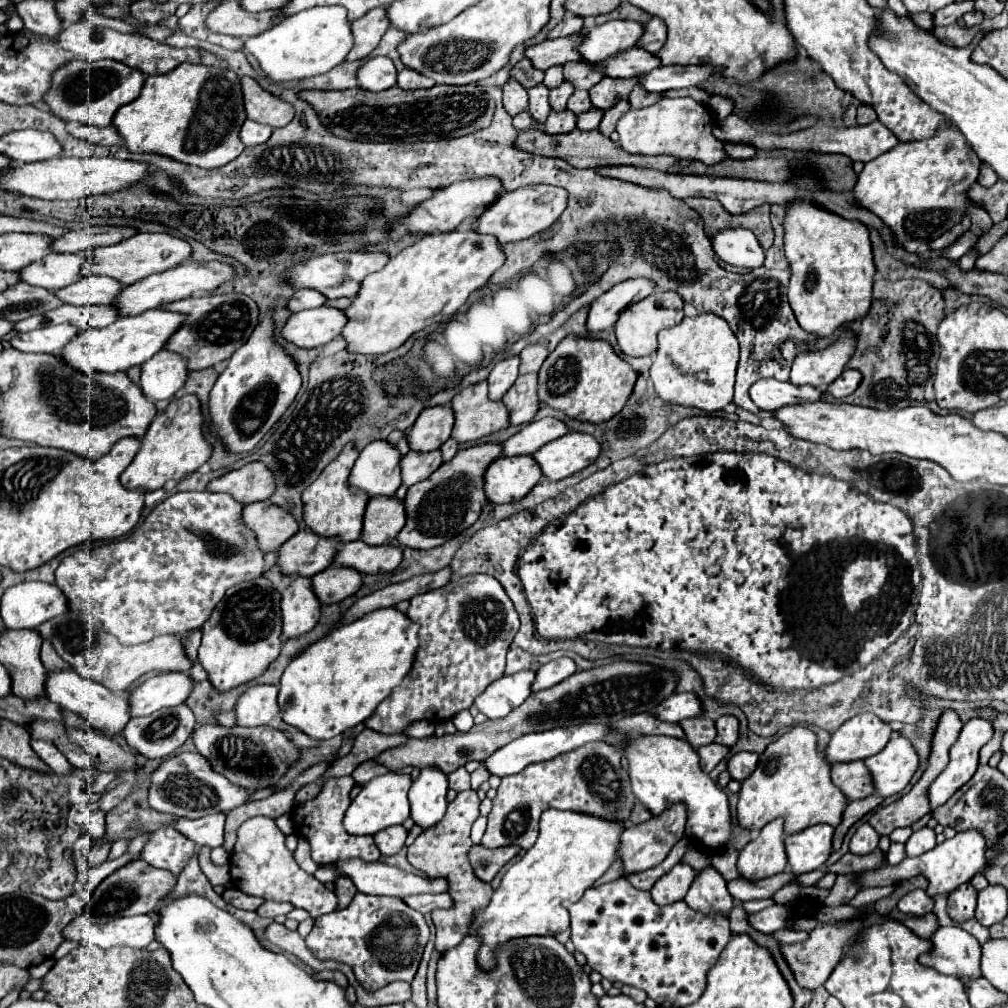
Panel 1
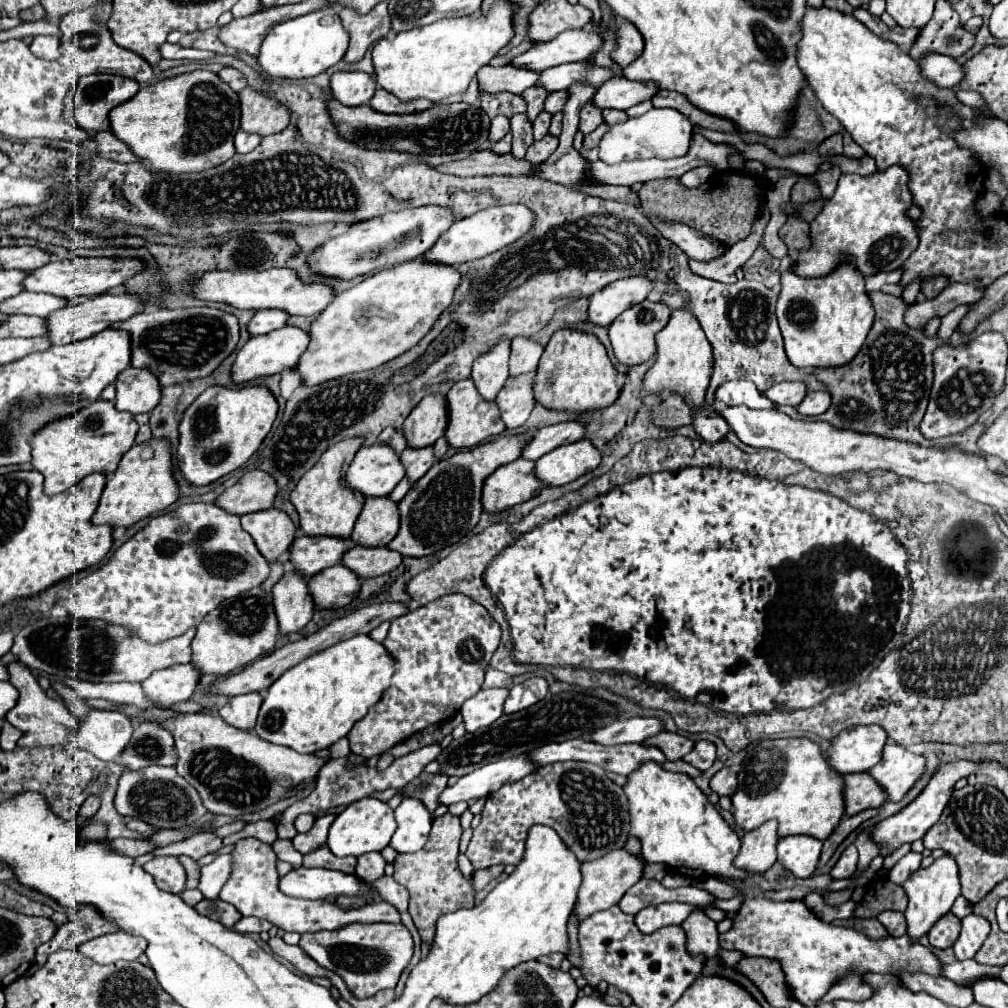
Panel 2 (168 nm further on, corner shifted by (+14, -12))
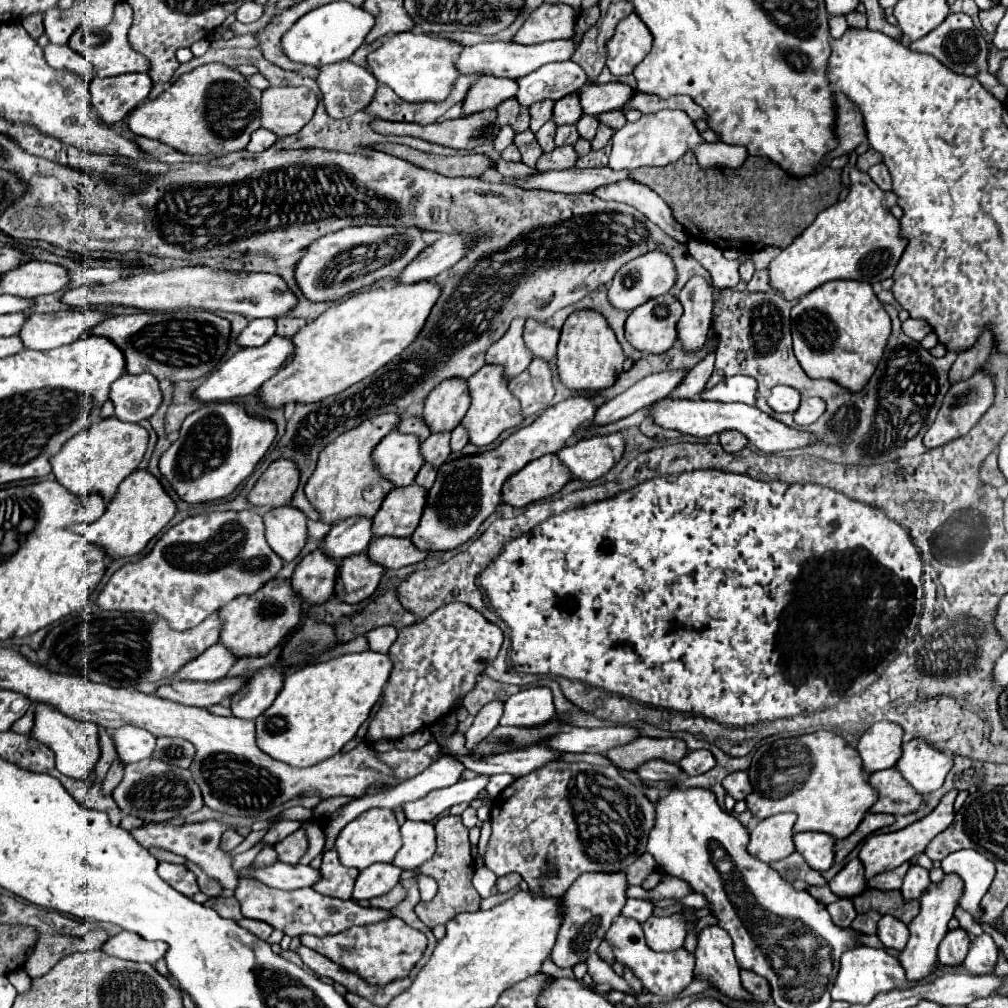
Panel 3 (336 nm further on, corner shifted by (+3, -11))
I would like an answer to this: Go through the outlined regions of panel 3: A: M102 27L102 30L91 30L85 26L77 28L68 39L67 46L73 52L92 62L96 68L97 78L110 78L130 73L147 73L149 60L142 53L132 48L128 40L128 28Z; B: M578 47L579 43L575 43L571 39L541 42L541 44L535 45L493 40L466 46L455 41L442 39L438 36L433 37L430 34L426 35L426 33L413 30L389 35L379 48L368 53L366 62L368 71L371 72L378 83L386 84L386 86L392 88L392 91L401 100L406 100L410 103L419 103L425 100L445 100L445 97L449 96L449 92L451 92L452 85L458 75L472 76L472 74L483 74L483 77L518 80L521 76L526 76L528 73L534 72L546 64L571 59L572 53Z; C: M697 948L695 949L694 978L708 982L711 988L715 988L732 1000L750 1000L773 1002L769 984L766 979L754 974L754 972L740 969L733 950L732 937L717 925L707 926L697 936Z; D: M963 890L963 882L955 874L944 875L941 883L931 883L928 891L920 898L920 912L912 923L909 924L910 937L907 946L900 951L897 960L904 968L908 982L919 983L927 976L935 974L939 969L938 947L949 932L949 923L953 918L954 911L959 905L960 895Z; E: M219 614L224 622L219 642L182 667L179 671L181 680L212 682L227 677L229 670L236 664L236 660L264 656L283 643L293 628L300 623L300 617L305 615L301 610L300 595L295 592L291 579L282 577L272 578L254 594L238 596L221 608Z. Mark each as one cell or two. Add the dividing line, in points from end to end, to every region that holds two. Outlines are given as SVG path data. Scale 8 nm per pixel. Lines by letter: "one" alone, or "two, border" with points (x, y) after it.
A: one
B: two, border (463, 45), (454, 63), (455, 70), (459, 74)
C: two, border (740, 969), (738, 973), (740, 983), (753, 999)
D: one
E: two, border (219, 642), (223, 643), (238, 659)

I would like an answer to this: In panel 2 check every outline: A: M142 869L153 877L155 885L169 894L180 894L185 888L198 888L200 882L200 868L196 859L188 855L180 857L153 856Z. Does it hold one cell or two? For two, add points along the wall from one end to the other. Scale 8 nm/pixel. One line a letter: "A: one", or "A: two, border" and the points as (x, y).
A: two, border (179, 858), (178, 861), (185, 871), (186, 887)

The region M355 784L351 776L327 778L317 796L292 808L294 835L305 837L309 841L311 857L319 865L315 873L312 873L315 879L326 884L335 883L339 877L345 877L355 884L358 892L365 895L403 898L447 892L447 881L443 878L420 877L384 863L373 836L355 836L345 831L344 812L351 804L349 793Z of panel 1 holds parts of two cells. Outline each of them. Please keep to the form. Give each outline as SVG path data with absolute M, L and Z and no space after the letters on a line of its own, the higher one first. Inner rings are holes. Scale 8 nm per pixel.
M351 776L327 778L317 796L292 808L294 835L305 837L309 841L311 857L319 866L355 857L367 862L383 859L373 836L355 836L345 831L344 812L351 804L349 793L355 784Z
M358 857L338 860L331 864L319 866L312 875L322 884L335 883L335 881L339 880L339 877L345 877L355 884L358 892L365 895L403 898L419 894L441 894L447 892L447 881L444 881L443 878L428 879L428 877L420 877L417 874L408 873L408 871L388 865L388 863L384 863L383 859L368 862L358 859Z

